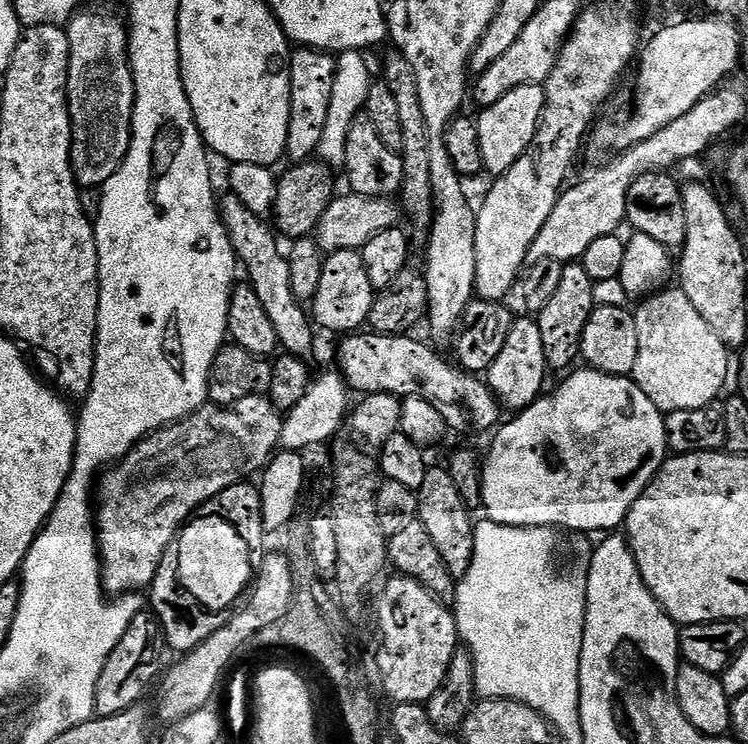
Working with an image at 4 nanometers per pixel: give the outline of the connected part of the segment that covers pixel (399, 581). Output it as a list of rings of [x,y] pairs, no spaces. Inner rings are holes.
[[[393,575],[393,580],[385,579],[383,581],[384,589],[380,593],[377,591],[376,596],[376,632],[380,635],[380,645],[376,648],[376,680],[380,683],[380,688],[396,704],[424,704],[438,690],[438,686],[444,684],[444,679],[448,673],[450,662],[458,650],[458,633],[456,630],[456,618],[453,609],[445,601],[437,600],[432,593],[428,592],[416,580],[411,580],[409,576]]]

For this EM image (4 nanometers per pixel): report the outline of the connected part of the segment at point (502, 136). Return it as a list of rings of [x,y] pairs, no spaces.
[[[539,84],[518,86],[506,94],[506,98],[498,98],[494,106],[483,109],[475,117],[478,130],[478,146],[482,146],[482,162],[484,172],[493,177],[501,176],[522,154],[526,154],[526,146],[534,142],[534,130],[538,130],[540,115],[544,109],[544,90]]]

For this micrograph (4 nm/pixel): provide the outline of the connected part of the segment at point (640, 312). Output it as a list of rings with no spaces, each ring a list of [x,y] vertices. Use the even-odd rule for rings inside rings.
[[[669,287],[645,300],[648,301],[634,312],[638,326],[638,362],[634,362],[631,379],[665,414],[698,410],[717,403],[719,396],[716,395],[728,380],[729,349],[710,326],[706,326],[702,314],[694,310],[690,298],[686,298],[680,287]]]

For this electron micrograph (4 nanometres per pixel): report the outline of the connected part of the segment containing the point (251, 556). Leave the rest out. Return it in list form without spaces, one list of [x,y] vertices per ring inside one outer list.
[[[216,506],[197,508],[191,520],[181,527],[175,541],[172,558],[176,558],[174,584],[190,596],[206,614],[230,614],[245,599],[256,579],[258,552],[248,545],[249,537],[234,526],[226,526],[216,514]]]

